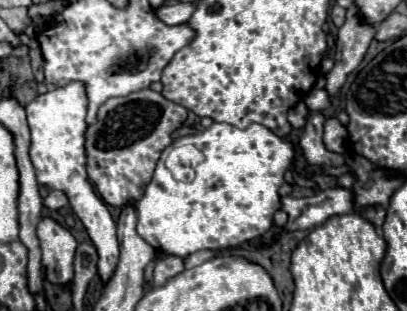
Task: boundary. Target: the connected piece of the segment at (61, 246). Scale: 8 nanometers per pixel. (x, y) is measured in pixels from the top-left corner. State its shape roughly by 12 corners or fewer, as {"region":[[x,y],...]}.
{"region":[[41,217],[37,237],[51,283],[71,283],[75,237]]}

